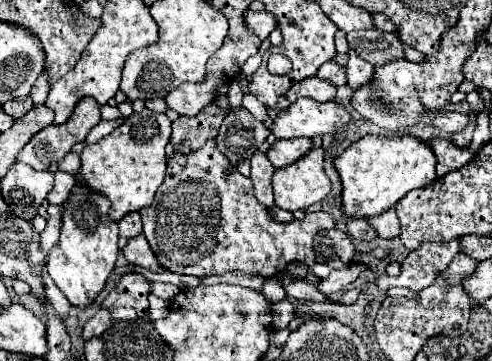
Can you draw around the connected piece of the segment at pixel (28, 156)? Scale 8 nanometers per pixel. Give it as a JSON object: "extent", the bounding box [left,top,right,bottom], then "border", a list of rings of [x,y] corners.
{"extent":[16,96,100,172],"border":[[[86,96],[86,98],[82,98],[82,102],[76,104],[76,108],[74,108],[72,116],[66,120],[66,124],[50,124],[50,126],[42,128],[40,132],[36,132],[30,138],[30,142],[22,148],[16,162],[30,164],[36,170],[52,170],[54,172],[56,164],[70,152],[72,144],[82,142],[86,138],[86,134],[90,132],[90,128],[96,126],[98,122],[100,122],[100,104],[92,96]]]}

